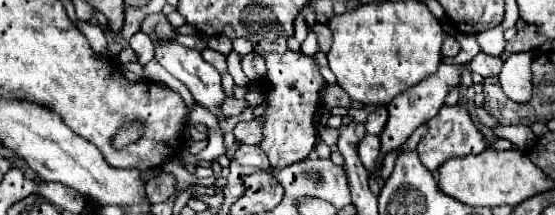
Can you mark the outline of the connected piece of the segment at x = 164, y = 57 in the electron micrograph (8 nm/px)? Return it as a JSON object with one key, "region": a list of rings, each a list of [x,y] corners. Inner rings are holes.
{"region":[[[160,40],[160,42],[154,42],[154,58],[192,92],[196,102],[206,106],[218,120],[224,120],[224,116],[218,110],[220,102],[224,100],[224,90],[222,90],[222,84],[220,84],[220,74],[218,74],[218,70],[214,66],[210,66],[202,58],[202,54],[198,50],[186,48],[180,42],[176,42],[176,40]]]}

